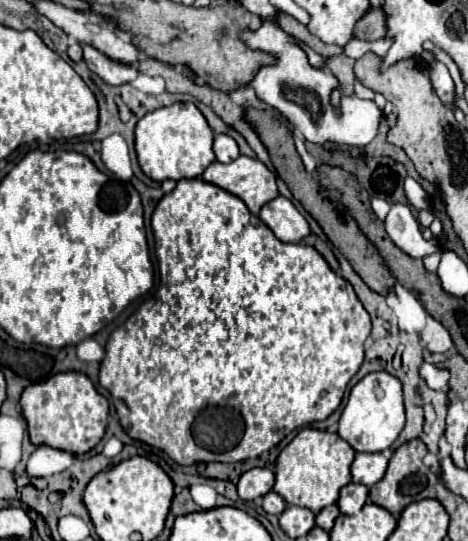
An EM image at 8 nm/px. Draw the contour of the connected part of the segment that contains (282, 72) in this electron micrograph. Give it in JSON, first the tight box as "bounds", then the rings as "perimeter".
{"bounds":[241,19,381,147],"perimeter":[[[263,19],[261,27],[257,31],[241,31],[243,43],[251,47],[253,51],[263,51],[275,57],[273,63],[267,63],[259,67],[255,77],[251,79],[249,87],[255,89],[257,97],[271,107],[275,107],[285,119],[289,119],[295,129],[311,143],[323,145],[325,141],[335,141],[349,147],[361,147],[371,143],[371,139],[377,135],[377,127],[381,121],[381,109],[375,105],[375,101],[359,99],[359,97],[345,97],[341,99],[341,117],[335,115],[333,107],[329,105],[331,89],[339,87],[337,79],[329,71],[317,71],[309,59],[307,53],[301,49],[299,39],[285,33],[277,19]]]}

